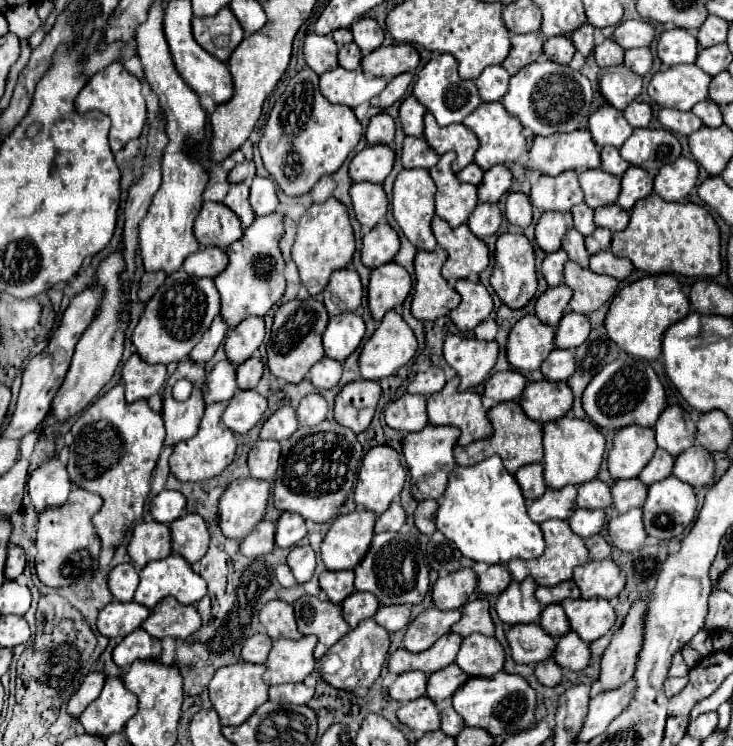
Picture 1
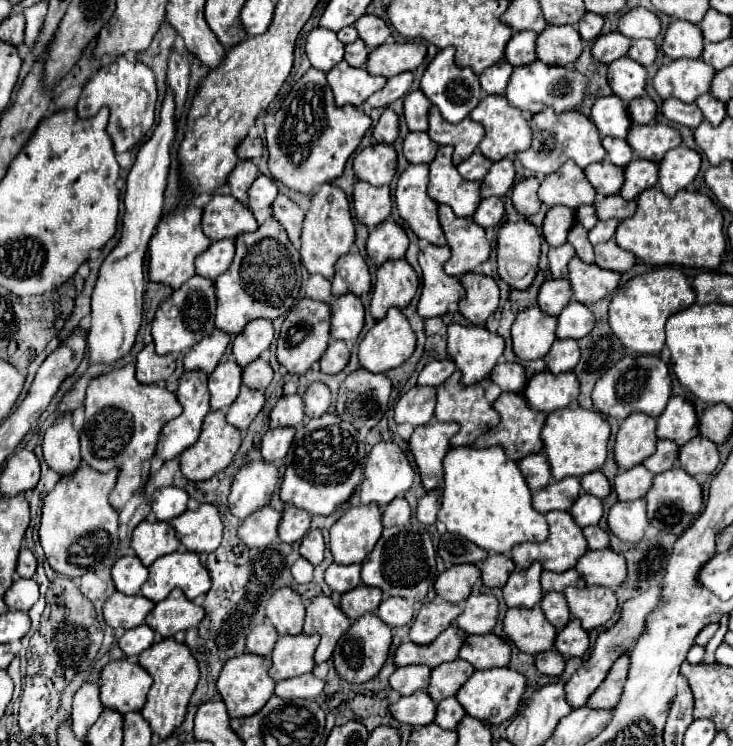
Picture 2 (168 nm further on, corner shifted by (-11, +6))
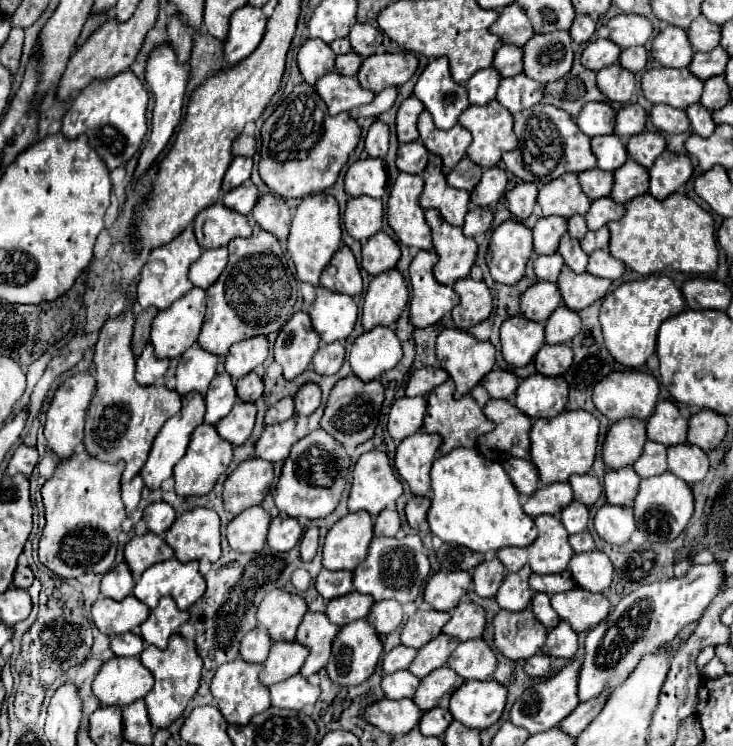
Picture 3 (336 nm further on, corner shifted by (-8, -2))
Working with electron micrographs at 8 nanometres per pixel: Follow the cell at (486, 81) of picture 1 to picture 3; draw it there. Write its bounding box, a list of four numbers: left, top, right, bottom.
[466,68,500,106]

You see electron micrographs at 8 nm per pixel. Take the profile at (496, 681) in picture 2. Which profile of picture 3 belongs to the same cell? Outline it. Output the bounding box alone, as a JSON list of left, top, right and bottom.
[450,680,508,730]

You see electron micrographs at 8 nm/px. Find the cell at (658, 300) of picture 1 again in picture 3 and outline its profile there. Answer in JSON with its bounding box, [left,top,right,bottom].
[600,276,684,368]

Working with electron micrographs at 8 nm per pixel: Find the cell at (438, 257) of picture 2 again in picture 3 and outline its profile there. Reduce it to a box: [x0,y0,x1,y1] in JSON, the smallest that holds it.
[410,250,458,328]

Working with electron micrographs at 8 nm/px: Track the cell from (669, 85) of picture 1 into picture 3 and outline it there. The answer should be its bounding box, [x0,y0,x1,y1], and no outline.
[640,68,704,108]

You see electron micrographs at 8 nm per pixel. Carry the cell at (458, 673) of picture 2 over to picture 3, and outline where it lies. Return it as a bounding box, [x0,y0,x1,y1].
[414,666,462,710]

